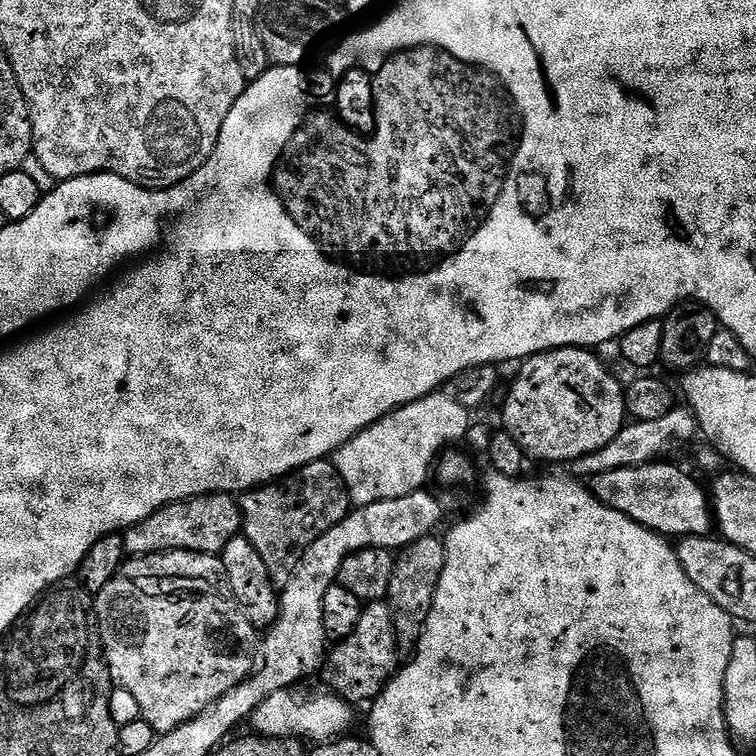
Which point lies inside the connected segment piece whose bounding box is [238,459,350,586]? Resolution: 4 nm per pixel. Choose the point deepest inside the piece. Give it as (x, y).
(282, 519)

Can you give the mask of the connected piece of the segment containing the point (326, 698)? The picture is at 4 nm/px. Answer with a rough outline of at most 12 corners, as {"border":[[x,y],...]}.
{"border":[[305,686],[270,694],[250,717],[261,736],[331,742],[353,705]]}

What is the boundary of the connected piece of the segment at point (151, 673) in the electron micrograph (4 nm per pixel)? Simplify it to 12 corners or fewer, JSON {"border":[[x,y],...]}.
{"border":[[219,555],[125,559],[94,596],[157,734],[258,664]]}

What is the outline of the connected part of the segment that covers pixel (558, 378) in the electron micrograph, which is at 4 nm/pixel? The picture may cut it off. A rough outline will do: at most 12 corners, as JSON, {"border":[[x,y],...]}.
{"border":[[587,348],[530,356],[504,400],[525,457],[567,465],[624,429]]}

